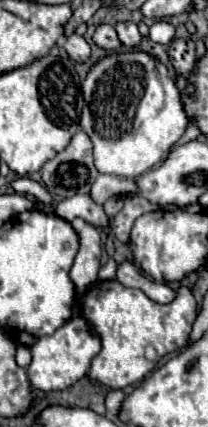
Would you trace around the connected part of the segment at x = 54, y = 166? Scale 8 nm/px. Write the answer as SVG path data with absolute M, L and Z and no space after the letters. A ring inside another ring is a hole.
M78 131L70 145L54 159L44 163L42 181L52 195L72 197L78 193L90 193L90 185L96 181L98 171L92 163L92 141L84 131Z

